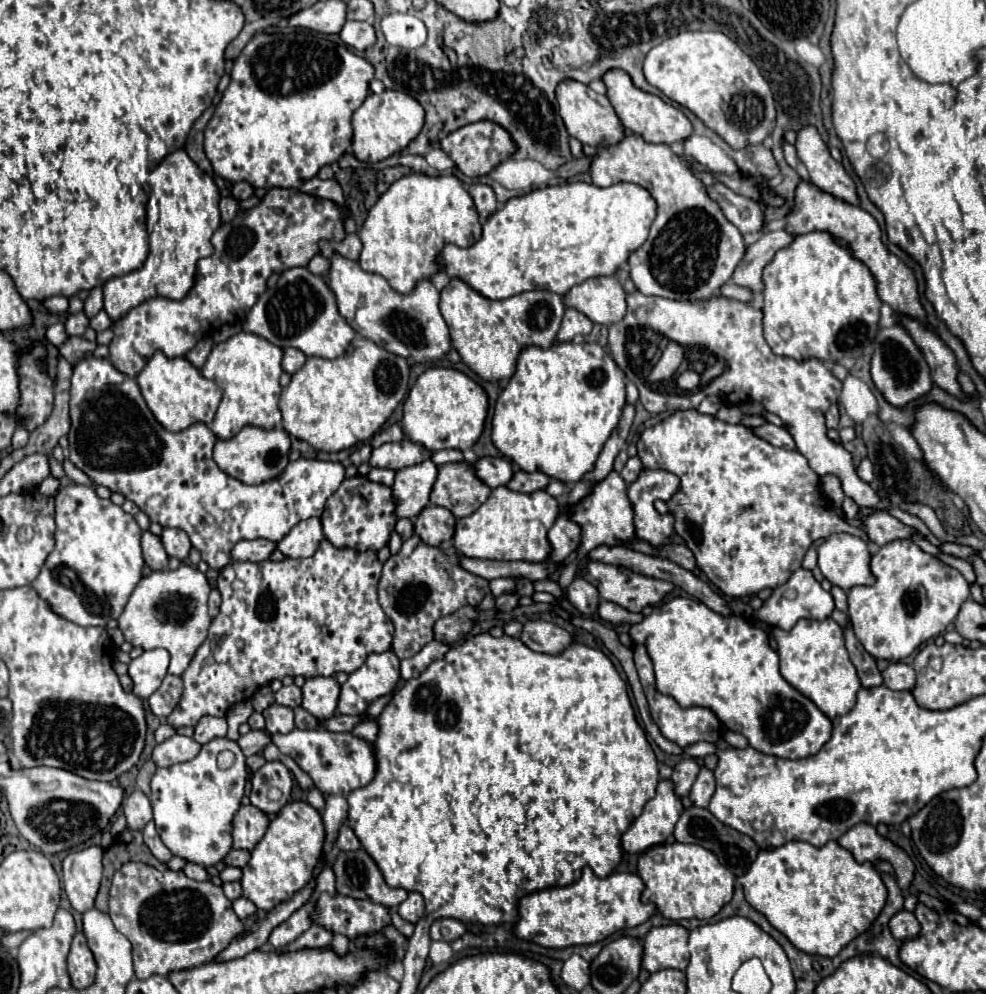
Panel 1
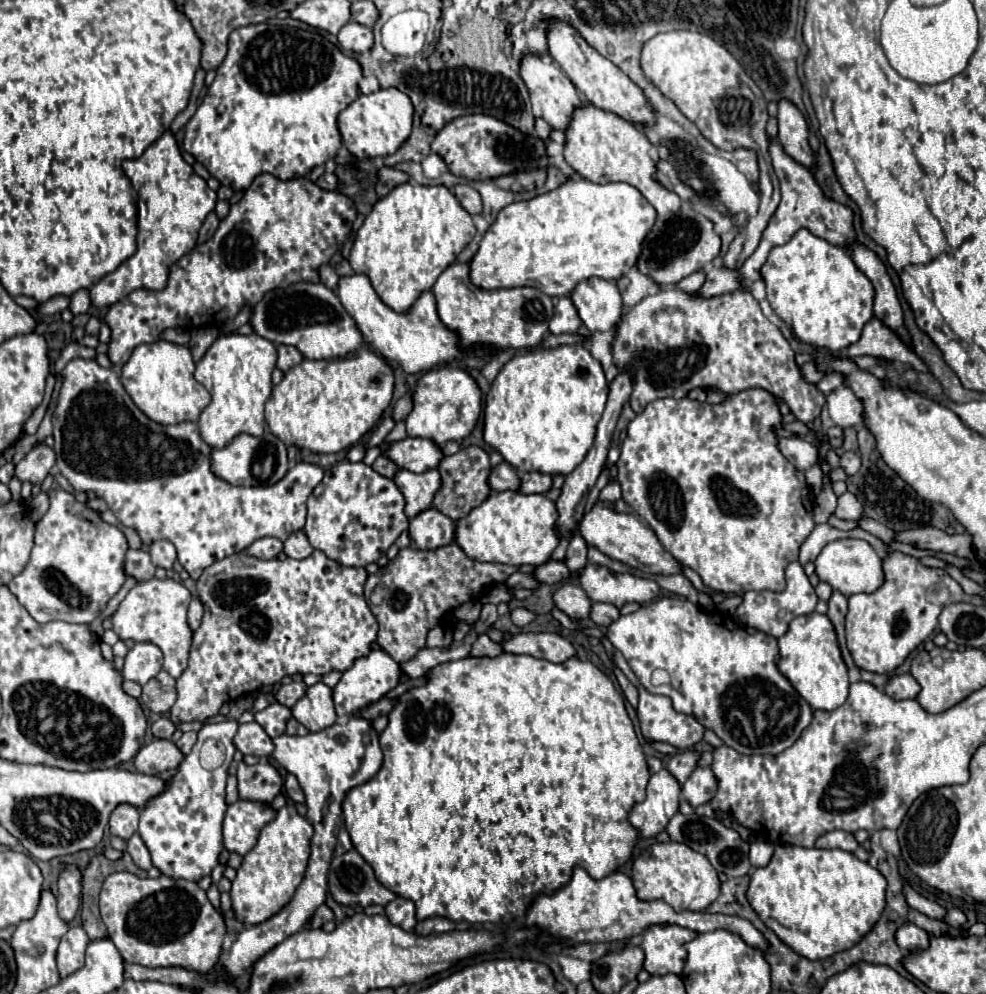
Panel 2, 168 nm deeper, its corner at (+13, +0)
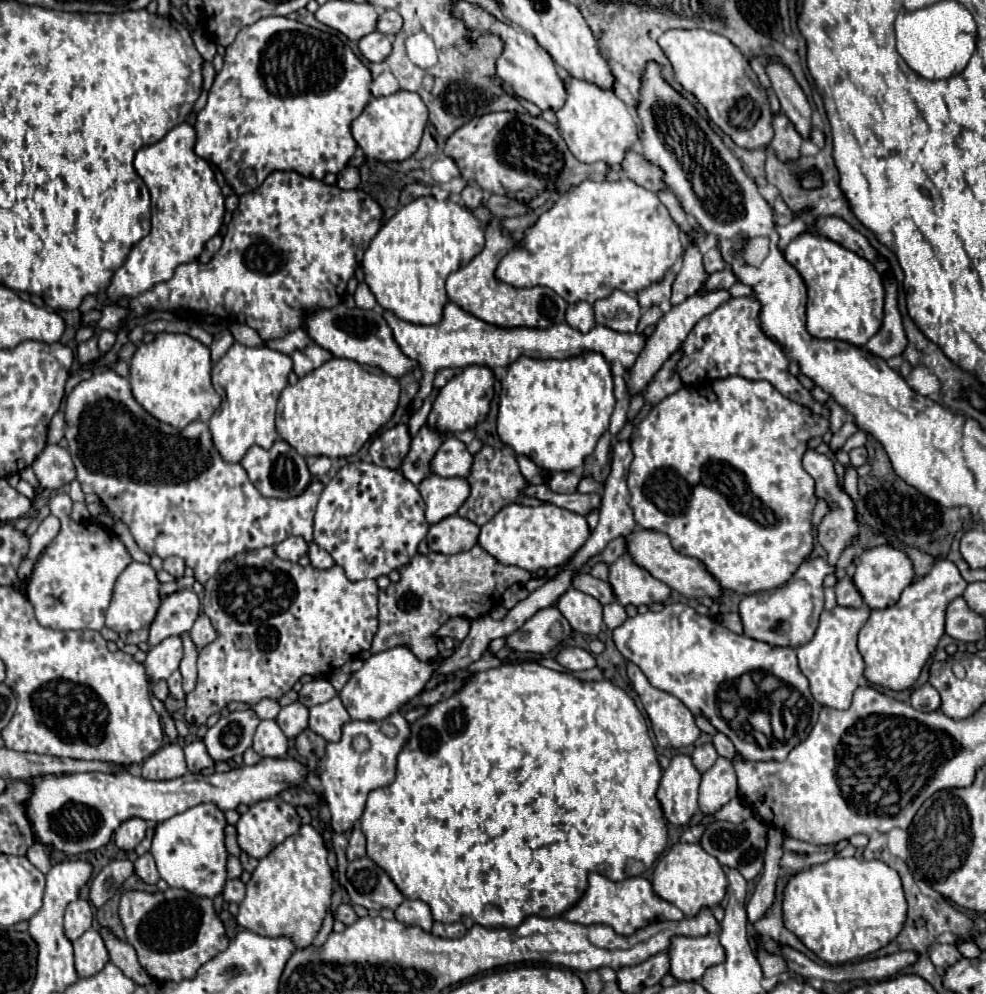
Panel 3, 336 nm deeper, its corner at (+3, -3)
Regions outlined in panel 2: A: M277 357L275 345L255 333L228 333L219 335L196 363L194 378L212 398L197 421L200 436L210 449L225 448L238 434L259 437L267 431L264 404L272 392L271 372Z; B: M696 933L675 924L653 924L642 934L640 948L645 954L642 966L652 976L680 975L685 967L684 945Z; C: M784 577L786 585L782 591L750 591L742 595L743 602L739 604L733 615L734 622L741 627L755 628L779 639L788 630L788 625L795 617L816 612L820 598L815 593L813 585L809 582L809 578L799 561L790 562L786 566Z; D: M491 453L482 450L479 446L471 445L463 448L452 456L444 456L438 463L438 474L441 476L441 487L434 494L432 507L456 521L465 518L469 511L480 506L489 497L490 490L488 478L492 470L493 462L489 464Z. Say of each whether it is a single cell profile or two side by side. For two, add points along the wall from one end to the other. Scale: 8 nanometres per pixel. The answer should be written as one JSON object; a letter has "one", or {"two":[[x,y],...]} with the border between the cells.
{"A":"one","B":"one","C":"one","D":"one"}

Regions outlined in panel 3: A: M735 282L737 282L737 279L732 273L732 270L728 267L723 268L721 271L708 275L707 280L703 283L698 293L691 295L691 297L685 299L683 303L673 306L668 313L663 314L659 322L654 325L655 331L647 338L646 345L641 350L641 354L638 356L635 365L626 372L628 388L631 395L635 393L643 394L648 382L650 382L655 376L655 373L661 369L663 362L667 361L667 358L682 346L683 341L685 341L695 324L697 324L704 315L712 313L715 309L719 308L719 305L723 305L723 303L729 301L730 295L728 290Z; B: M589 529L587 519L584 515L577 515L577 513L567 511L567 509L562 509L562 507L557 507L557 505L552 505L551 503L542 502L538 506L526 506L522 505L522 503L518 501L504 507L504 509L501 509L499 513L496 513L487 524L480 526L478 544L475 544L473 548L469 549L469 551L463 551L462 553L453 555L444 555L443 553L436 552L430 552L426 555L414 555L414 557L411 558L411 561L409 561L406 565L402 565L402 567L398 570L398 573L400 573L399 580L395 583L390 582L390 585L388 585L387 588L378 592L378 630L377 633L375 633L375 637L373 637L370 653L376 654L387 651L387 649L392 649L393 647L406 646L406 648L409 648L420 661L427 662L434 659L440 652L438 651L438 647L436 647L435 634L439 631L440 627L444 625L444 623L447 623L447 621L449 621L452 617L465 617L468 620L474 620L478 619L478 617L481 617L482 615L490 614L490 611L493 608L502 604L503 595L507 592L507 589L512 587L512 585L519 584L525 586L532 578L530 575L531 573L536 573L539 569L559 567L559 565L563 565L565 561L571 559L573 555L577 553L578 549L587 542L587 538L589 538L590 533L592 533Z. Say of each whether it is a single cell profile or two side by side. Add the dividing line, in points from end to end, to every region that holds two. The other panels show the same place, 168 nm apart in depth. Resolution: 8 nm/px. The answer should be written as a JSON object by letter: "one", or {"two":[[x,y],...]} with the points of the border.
{"A":{"two":[[727,290],[721,288],[698,293]]},"B":{"two":[[477,544],[480,544],[500,562],[524,568],[530,573]]}}

